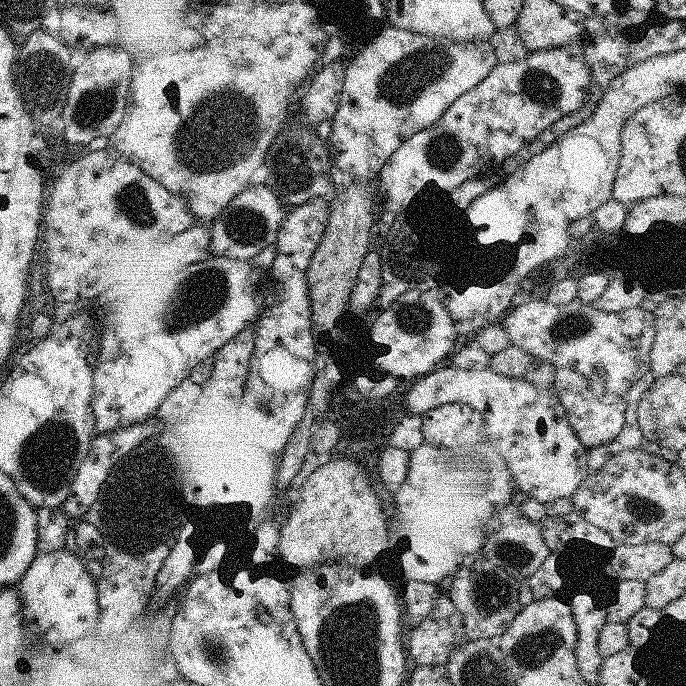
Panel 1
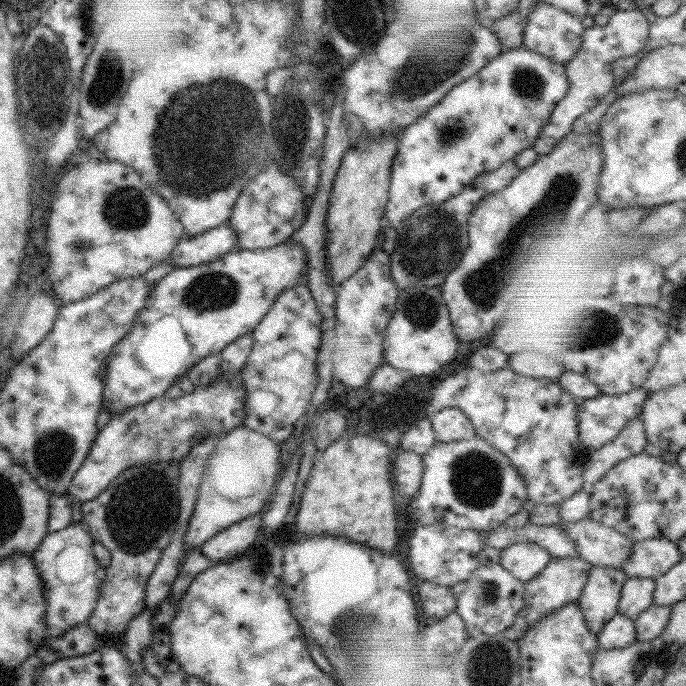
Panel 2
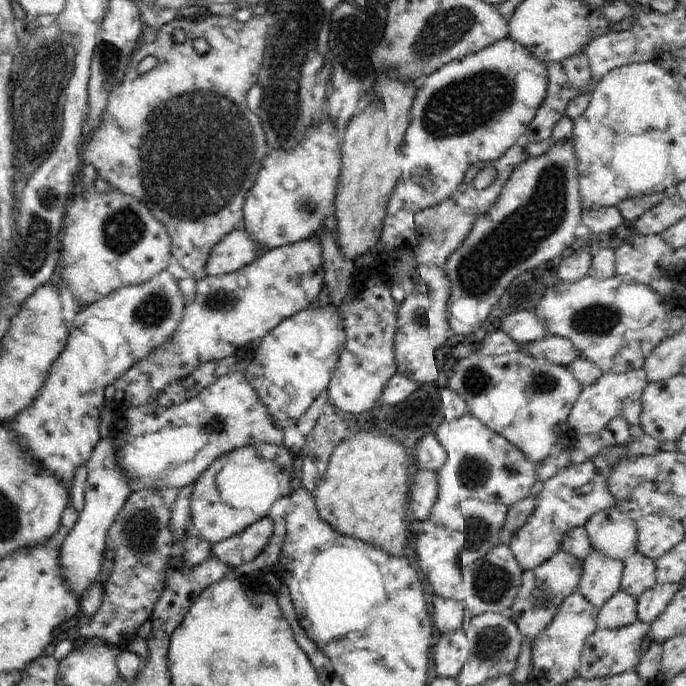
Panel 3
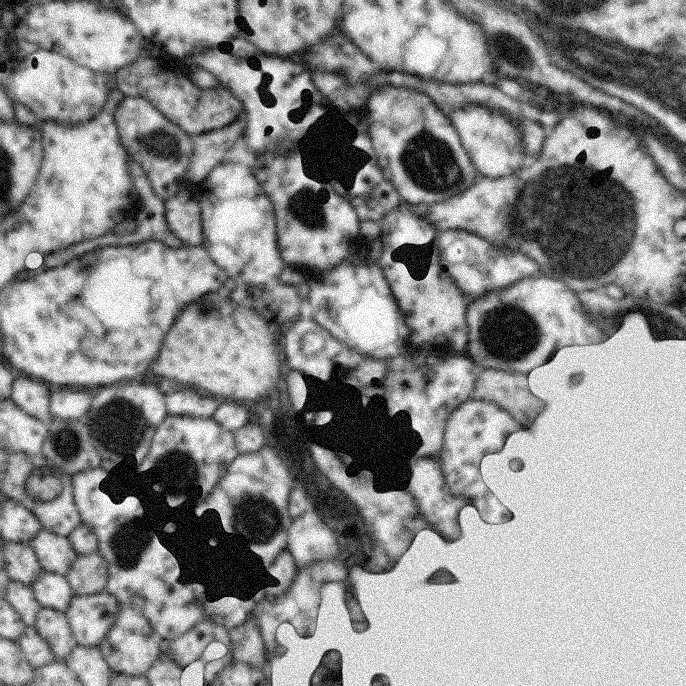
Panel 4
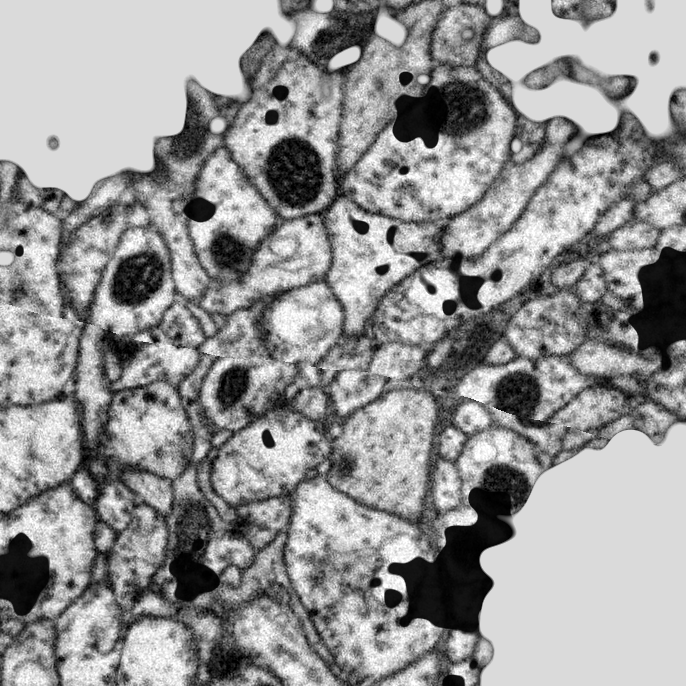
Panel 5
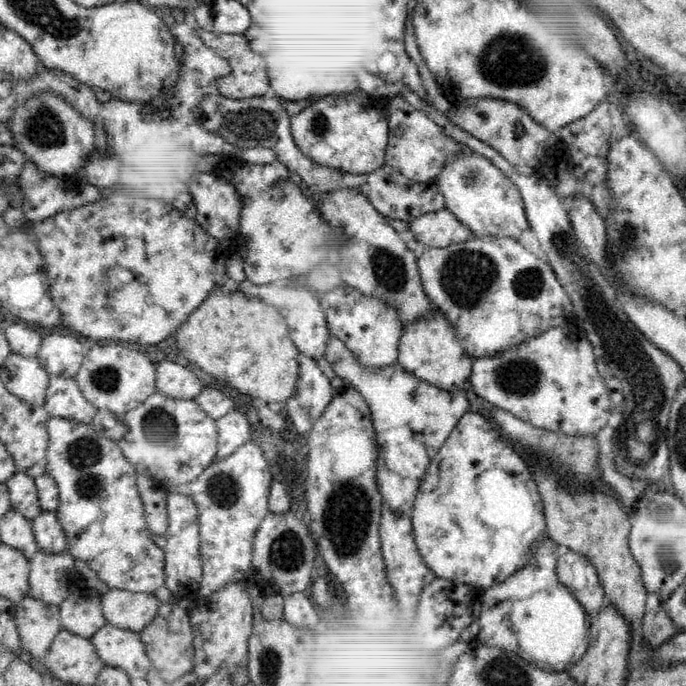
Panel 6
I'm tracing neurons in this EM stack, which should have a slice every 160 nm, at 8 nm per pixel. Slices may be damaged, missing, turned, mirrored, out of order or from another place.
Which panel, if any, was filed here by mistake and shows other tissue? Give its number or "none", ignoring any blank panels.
none

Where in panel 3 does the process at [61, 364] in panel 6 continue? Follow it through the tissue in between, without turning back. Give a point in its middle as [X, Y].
[447, 615]

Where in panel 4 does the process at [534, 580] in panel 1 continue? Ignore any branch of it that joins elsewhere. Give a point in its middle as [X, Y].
[26, 478]

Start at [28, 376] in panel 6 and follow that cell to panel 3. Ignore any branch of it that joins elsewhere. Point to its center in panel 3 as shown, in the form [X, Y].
[489, 649]

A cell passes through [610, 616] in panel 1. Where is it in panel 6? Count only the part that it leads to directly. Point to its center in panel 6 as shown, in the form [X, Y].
[13, 530]

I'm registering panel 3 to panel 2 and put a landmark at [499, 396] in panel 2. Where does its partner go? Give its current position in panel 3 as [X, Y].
[497, 381]

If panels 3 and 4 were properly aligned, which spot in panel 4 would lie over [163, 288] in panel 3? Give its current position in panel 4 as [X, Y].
[445, 177]

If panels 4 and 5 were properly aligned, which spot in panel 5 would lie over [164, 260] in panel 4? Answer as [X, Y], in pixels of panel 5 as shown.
[305, 537]

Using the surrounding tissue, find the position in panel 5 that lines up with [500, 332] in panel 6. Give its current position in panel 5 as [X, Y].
[264, 198]

